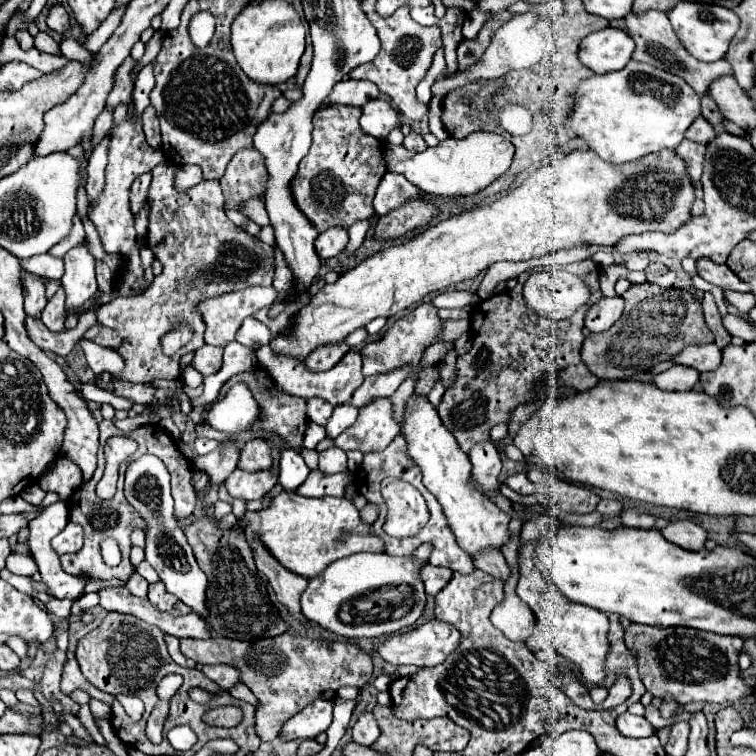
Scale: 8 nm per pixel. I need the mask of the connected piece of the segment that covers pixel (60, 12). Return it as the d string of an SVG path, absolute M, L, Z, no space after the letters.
M51 7L49 15L47 15L47 25L49 29L65 35L67 31L71 31L71 23L69 23L69 15L63 7Z

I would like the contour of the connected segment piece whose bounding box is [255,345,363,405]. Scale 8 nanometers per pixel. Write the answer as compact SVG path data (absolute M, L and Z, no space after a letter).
M269 345L261 347L257 355L257 361L259 365L263 365L263 369L269 371L269 375L273 377L273 381L289 395L297 395L297 397L323 397L325 401L329 401L331 405L341 405L341 403L347 403L353 395L353 391L363 383L363 373L361 373L361 355L357 351L347 351L343 355L343 359L329 371L323 371L323 373L309 373L305 369L303 363L291 359L291 357L279 357L271 351Z

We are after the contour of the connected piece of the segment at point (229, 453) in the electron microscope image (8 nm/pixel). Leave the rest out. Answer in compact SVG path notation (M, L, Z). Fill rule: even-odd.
M225 439L219 445L221 445L219 449L193 459L193 463L199 469L203 469L205 473L211 475L209 491L205 495L199 495L209 505L213 505L217 501L217 485L231 475L231 471L237 467L237 459L239 459L239 443L235 439Z

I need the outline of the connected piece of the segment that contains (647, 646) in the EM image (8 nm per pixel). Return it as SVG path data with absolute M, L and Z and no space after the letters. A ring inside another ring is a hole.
M637 625L637 629L625 631L625 643L631 651L637 651L639 677L645 689L659 699L671 695L681 705L691 701L723 705L751 693L751 687L739 679L739 637L727 637L687 627Z

